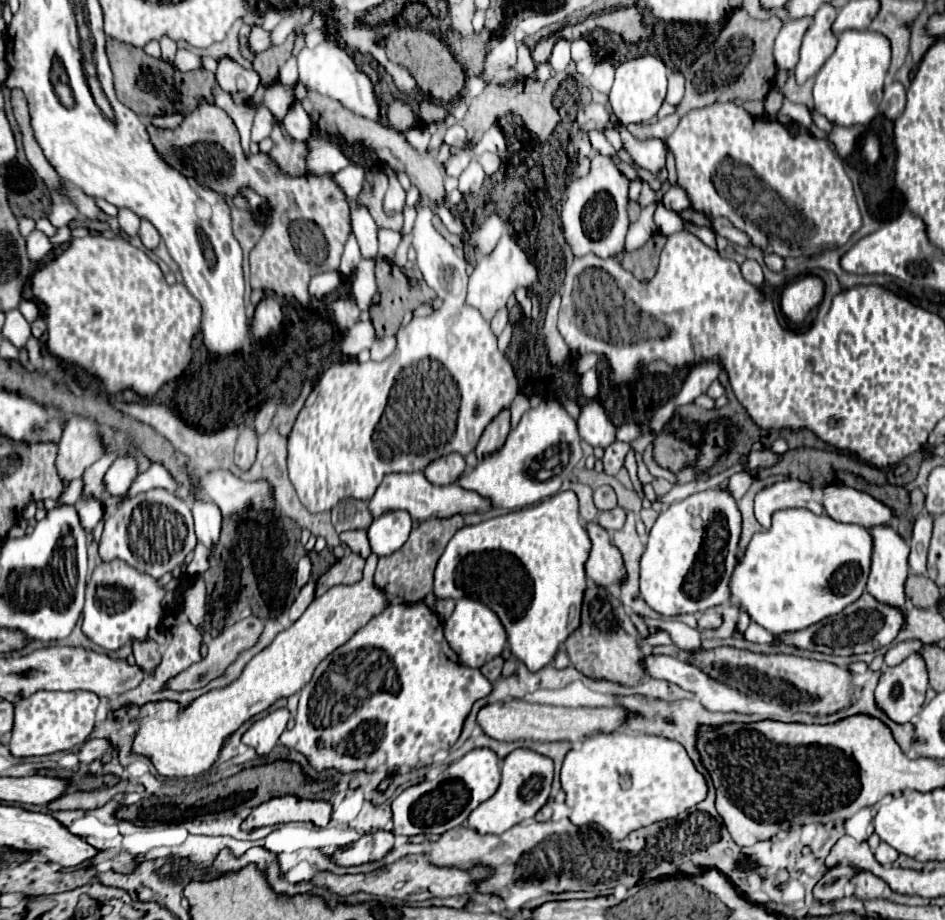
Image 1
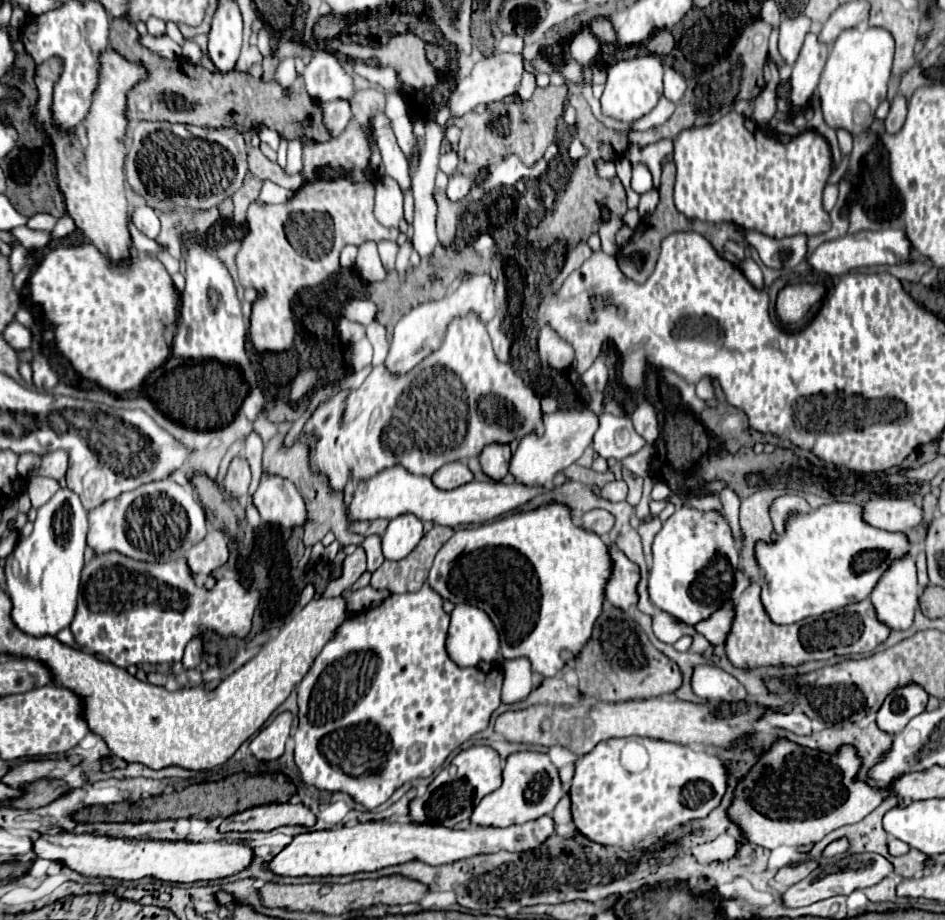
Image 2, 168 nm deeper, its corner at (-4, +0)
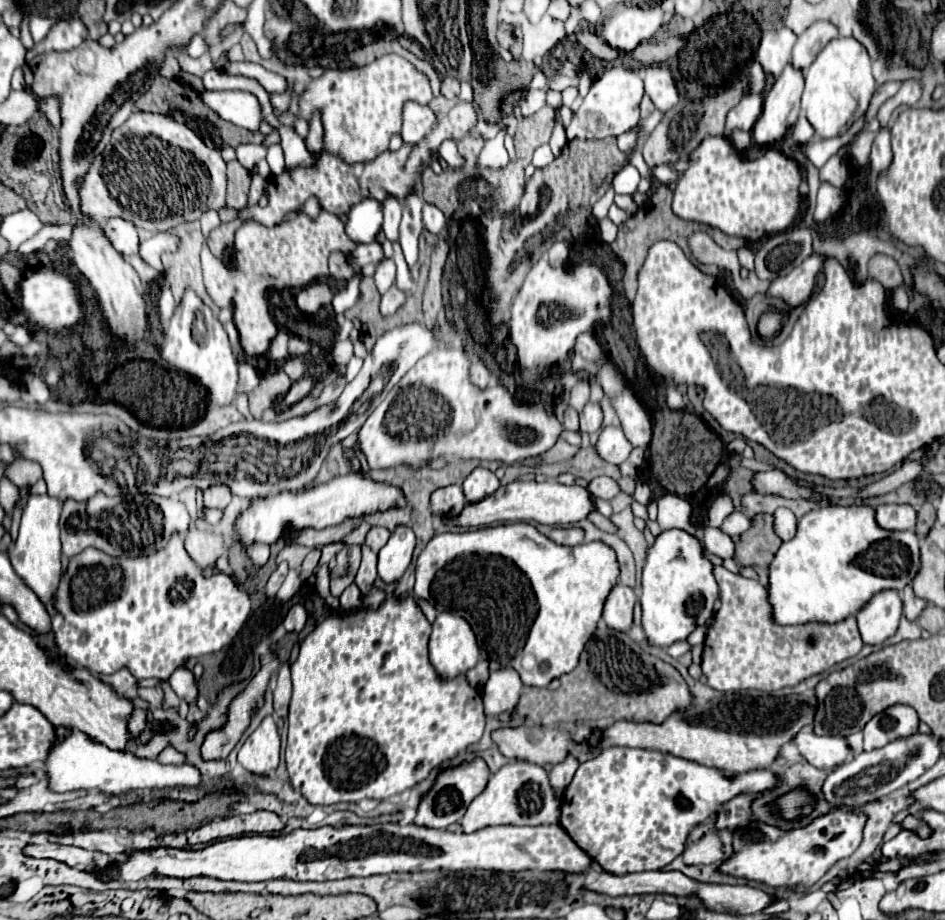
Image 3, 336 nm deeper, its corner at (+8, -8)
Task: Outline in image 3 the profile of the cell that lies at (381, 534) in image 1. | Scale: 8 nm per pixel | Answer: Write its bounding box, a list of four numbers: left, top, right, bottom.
[378,528,416,584]

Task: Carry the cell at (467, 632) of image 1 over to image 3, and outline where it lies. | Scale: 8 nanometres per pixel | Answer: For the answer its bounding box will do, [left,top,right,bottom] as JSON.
[428,612,480,680]

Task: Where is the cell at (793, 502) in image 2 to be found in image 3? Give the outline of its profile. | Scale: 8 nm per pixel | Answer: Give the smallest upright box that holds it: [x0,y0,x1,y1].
[774,508,798,542]

